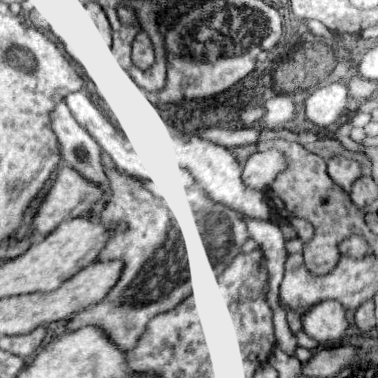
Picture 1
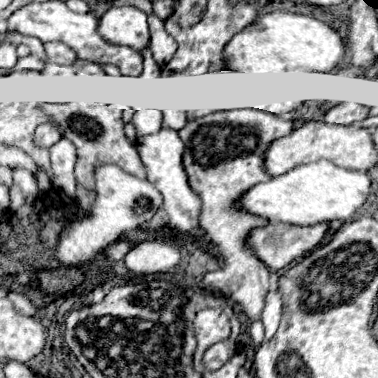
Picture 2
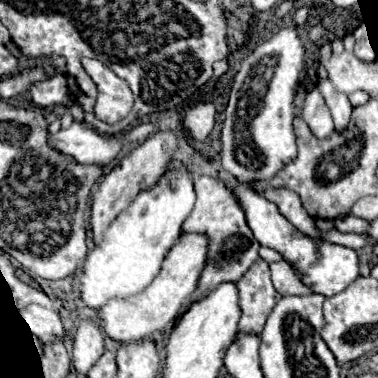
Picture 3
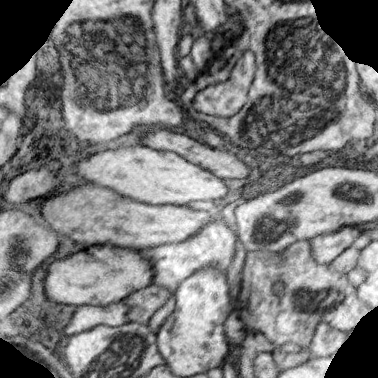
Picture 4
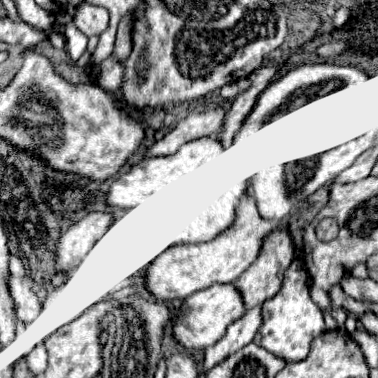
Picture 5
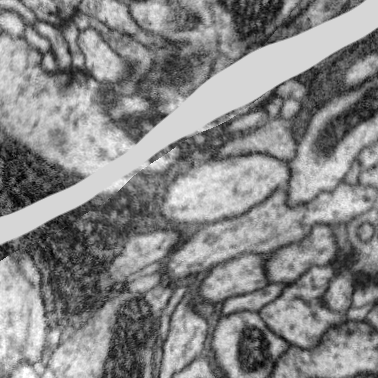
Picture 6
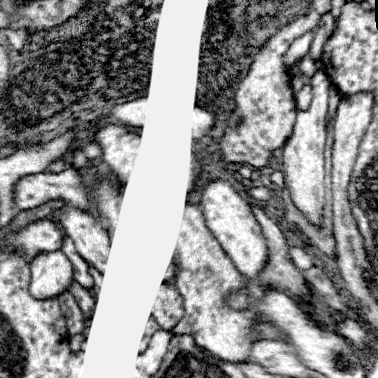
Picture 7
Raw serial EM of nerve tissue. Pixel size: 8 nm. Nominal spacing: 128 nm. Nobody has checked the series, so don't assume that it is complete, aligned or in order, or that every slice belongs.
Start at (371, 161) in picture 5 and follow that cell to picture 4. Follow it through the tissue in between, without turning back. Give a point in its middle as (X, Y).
(329, 247)

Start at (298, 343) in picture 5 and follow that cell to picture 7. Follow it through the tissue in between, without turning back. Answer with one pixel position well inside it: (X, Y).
(50, 274)

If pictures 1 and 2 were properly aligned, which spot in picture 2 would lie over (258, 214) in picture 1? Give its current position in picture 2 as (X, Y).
(165, 159)

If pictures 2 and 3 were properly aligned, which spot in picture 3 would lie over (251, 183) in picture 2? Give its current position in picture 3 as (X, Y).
(169, 242)

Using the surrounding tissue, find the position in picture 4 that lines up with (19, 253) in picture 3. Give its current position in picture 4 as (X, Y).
(49, 77)

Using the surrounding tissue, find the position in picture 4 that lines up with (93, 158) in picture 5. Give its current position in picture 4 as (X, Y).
(140, 122)

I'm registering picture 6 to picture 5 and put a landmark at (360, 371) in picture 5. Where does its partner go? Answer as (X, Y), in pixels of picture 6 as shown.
(377, 369)

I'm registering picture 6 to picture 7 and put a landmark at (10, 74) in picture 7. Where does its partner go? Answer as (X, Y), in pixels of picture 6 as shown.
(73, 341)

